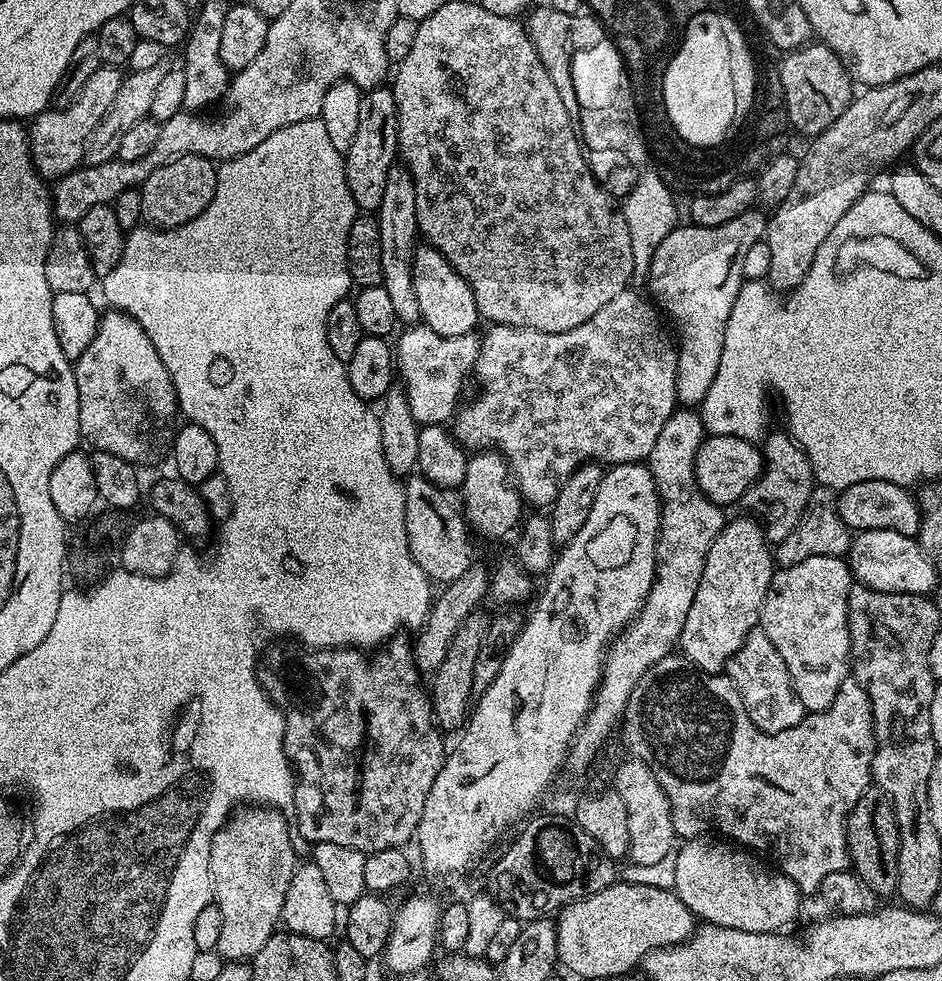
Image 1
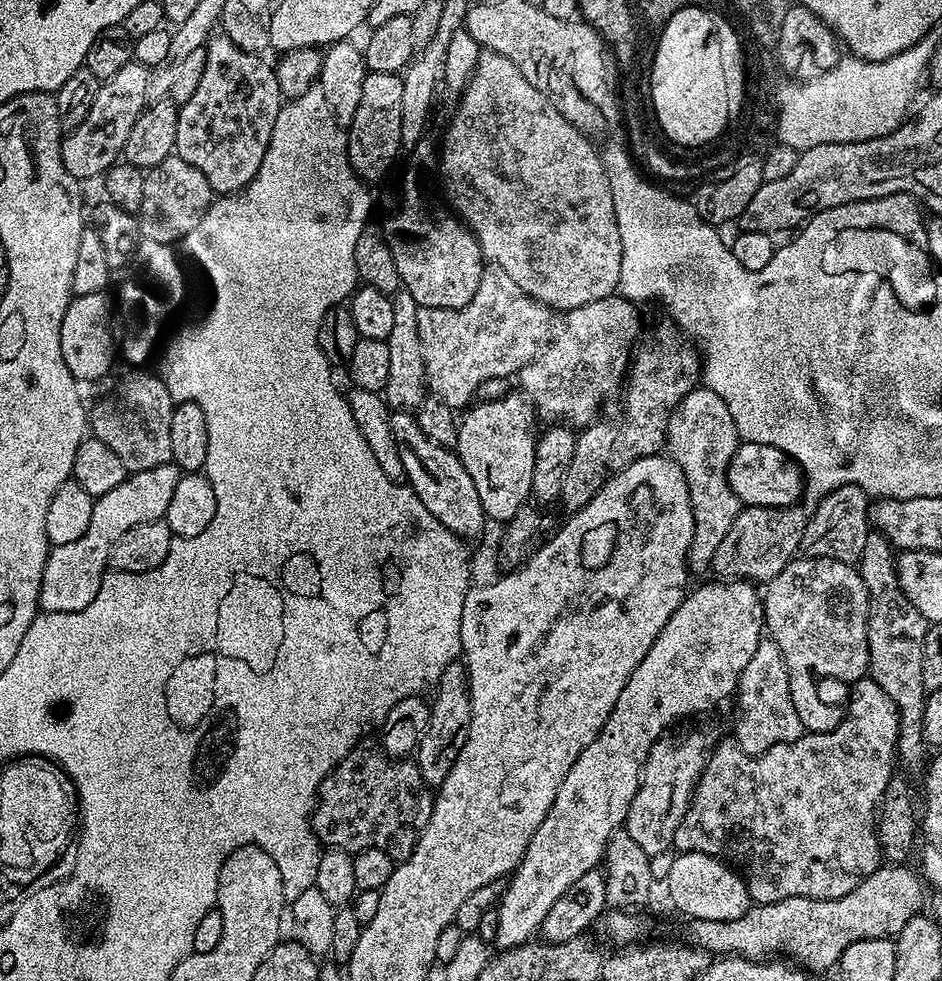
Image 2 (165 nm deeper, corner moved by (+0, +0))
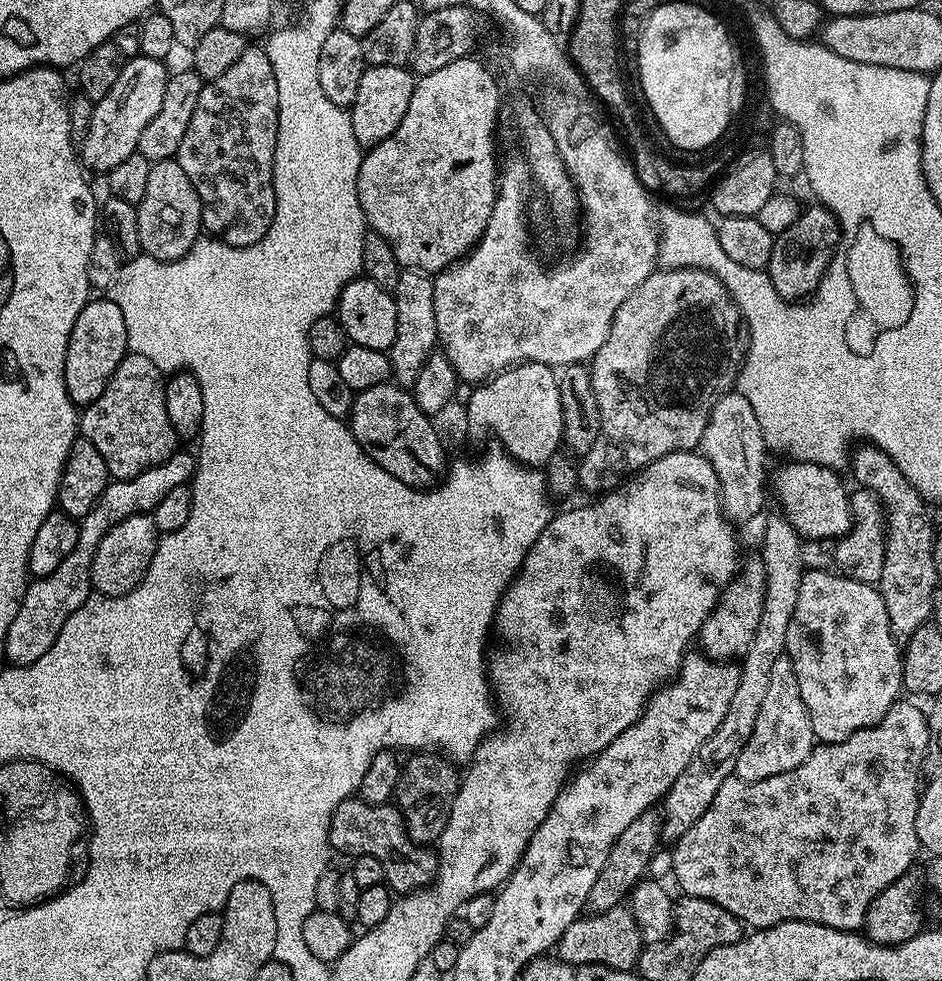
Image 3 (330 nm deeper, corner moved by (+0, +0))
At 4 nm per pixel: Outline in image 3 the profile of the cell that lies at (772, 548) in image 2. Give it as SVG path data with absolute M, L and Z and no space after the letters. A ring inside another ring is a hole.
M763 559L748 560L745 564L743 561L736 575L716 599L714 610L700 627L698 644L705 656L717 662L732 662L743 658L750 646L750 638L754 638L754 630L758 630L758 618L762 618L765 594L766 574Z

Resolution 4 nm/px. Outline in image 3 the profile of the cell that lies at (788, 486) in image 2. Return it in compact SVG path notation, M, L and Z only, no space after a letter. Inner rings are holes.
M792 460L787 462L776 472L776 477L771 477L770 488L776 491L776 500L781 504L783 515L788 517L789 522L794 526L797 534L805 541L828 540L839 538L848 533L848 527L852 524L852 511L848 501L850 492L840 481L841 473L834 468L823 468L817 464L811 464L805 460Z

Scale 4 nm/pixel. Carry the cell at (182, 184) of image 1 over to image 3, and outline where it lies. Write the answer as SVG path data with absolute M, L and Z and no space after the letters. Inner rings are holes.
M174 158L153 163L150 179L146 181L146 198L142 198L142 202L136 205L136 213L140 250L145 256L153 256L156 260L177 260L188 253L196 240L201 239L200 199L190 178L186 178L186 170L182 170L182 166Z

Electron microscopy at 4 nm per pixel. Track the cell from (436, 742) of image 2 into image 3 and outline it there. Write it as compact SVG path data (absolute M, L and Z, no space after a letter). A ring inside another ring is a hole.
M420 750L409 756L412 757L408 761L405 759L400 769L400 781L396 787L394 803L404 815L408 837L417 844L428 846L439 841L450 818L450 810L454 806L454 798L460 789L462 776L459 771L456 773L455 763L449 762L435 751Z

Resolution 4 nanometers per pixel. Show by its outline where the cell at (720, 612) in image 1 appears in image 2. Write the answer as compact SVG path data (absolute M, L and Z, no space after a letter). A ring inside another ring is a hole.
M747 580L716 583L720 584L693 587L682 606L670 614L670 622L662 626L662 634L658 634L646 658L634 666L634 674L630 674L626 686L622 686L622 694L618 694L618 702L614 702L614 710L610 710L610 718L606 718L598 738L582 750L578 762L574 762L570 774L566 774L558 790L558 798L554 798L554 806L550 806L546 818L542 818L542 826L534 830L534 838L530 838L526 854L515 872L511 873L508 888L506 884L498 901L495 909L498 934L494 941L497 949L518 948L529 943L539 933L542 918L546 918L550 906L554 906L554 902L558 902L558 898L562 898L562 894L566 894L566 890L570 890L582 874L603 861L606 842L628 819L628 807L640 789L640 772L653 742L665 735L675 720L708 712L712 704L720 704L735 693L740 672L746 662L750 662L754 650L758 650L758 642L765 631L764 601L755 583Z

